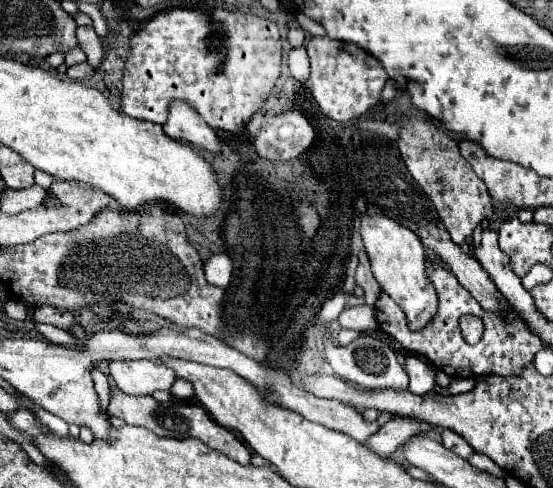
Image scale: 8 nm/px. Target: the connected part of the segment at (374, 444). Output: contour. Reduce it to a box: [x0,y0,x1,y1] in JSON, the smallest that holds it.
[366,417,432,457]

